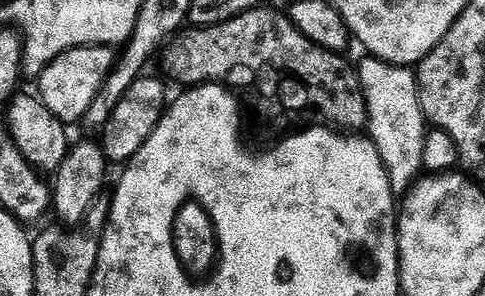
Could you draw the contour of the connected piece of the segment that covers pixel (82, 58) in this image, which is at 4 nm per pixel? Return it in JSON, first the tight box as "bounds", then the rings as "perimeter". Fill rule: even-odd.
{"bounds":[39,47,115,126],"perimeter":[[[112,47],[73,48],[62,53],[44,69],[39,85],[39,99],[47,110],[66,126],[76,125],[87,114],[91,102],[105,85],[115,67]]]}

